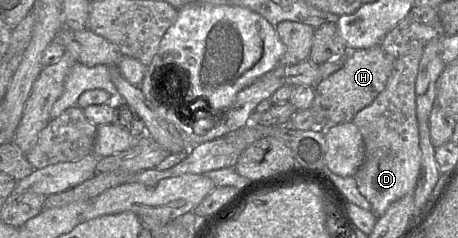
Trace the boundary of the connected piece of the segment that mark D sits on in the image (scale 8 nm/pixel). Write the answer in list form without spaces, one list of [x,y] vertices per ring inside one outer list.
[[[418,47],[413,52],[409,52],[408,54],[396,59],[394,62],[392,73],[386,83],[384,90],[374,99],[374,101],[370,105],[368,105],[361,111],[359,111],[353,117],[353,120],[352,120],[352,122],[359,129],[362,135],[363,141],[364,141],[364,146],[365,146],[364,162],[361,165],[361,167],[357,170],[357,172],[355,173],[354,178],[356,180],[358,190],[368,200],[368,202],[371,205],[371,211],[377,217],[382,216],[392,203],[394,203],[395,201],[399,200],[400,198],[404,197],[407,194],[413,194],[413,199],[414,199],[414,189],[416,187],[417,179],[418,179],[420,168],[421,168],[421,150],[419,146],[419,129],[418,129],[418,120],[417,120],[417,114],[416,114],[415,88],[416,88],[416,78],[418,76],[419,64],[420,64],[423,51],[424,51],[424,47]]]

